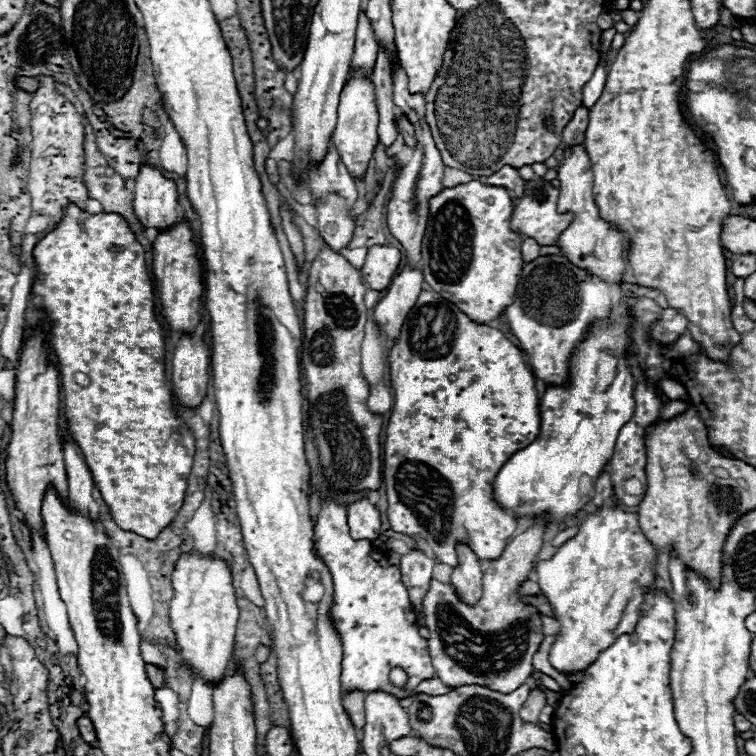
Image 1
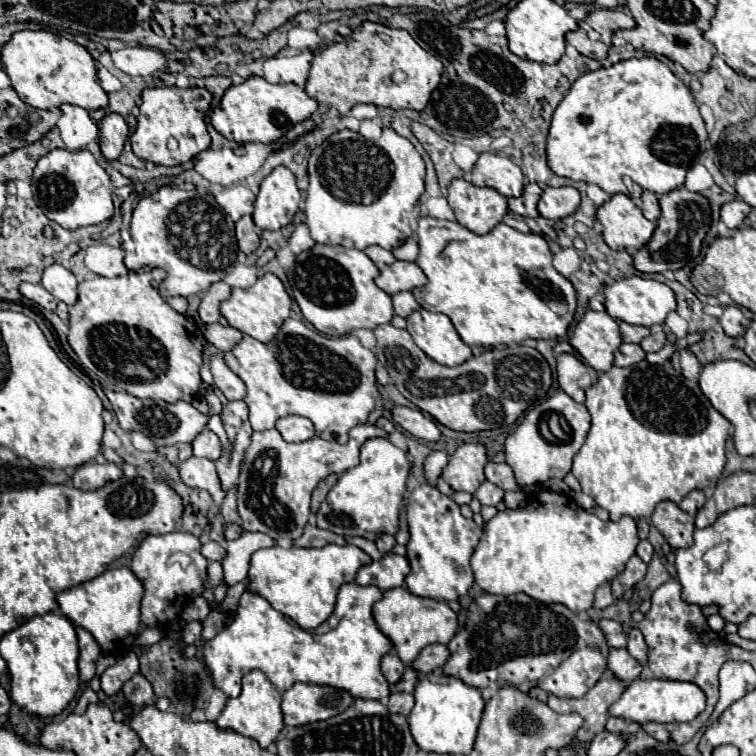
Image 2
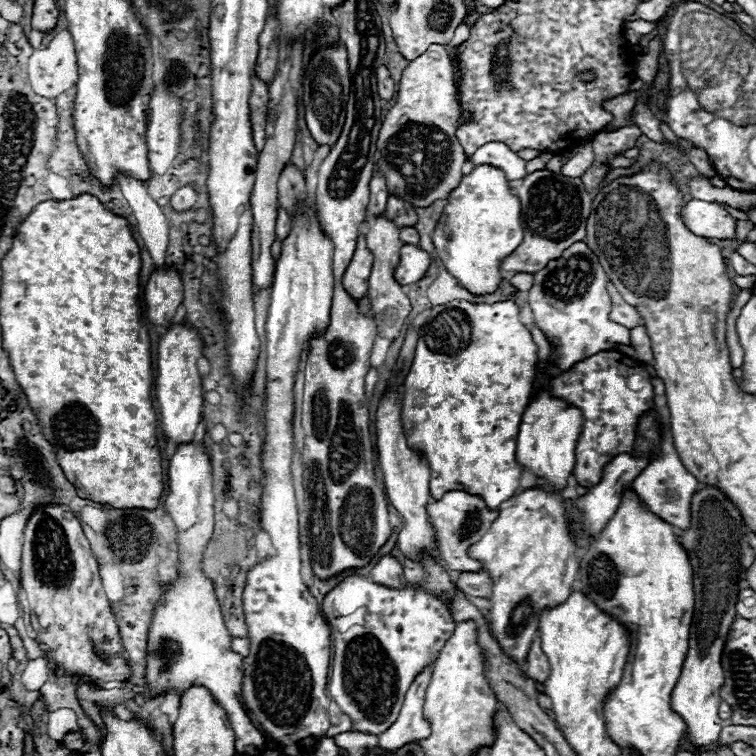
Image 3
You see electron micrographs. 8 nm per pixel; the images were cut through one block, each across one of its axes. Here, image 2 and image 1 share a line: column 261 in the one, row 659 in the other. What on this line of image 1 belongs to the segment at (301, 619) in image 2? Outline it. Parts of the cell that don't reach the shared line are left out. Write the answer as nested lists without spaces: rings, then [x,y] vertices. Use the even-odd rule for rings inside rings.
[[[600,506],[596,512],[578,516],[578,534],[564,542],[550,560],[542,560],[536,566],[538,584],[556,612],[560,622],[560,636],[550,648],[550,664],[566,674],[586,670],[600,652],[612,646],[618,636],[634,632],[636,622],[642,616],[640,606],[648,588],[654,588],[654,564],[658,552],[638,526],[638,516],[624,512],[620,506]]]

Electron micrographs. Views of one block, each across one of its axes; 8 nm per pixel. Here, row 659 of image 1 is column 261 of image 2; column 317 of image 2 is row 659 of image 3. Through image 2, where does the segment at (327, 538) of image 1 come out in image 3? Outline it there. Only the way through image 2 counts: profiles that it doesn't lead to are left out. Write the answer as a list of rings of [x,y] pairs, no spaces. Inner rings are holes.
[[[350,574],[334,586],[324,596],[322,612],[330,624],[332,642],[328,694],[340,710],[352,718],[354,730],[380,734],[394,724],[414,676],[430,664],[430,660],[436,660],[440,648],[448,636],[452,636],[454,620],[444,602],[424,588],[412,588],[408,582],[404,588],[388,588],[360,574]],[[360,606],[366,608],[364,624],[356,624],[340,634],[334,620]]]

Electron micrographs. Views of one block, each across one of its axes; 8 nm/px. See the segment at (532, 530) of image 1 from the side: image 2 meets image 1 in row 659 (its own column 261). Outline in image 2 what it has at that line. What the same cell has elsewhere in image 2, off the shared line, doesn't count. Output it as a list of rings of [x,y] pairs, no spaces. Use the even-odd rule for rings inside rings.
[[[360,424],[350,430],[346,444],[334,444],[322,438],[310,438],[306,442],[288,444],[278,430],[254,432],[250,446],[244,454],[240,478],[236,486],[236,510],[242,520],[242,530],[264,532],[270,538],[300,538],[310,514],[310,496],[316,484],[332,472],[344,472],[358,464],[358,450],[368,438],[388,438],[378,426]]]

